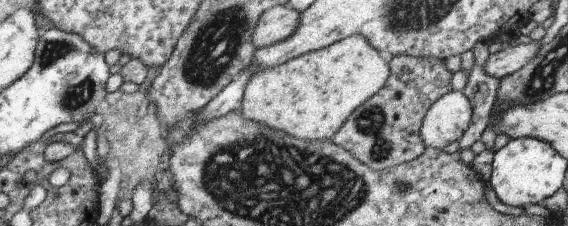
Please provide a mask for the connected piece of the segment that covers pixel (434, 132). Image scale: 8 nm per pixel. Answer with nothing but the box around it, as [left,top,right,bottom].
[420,92,472,149]

